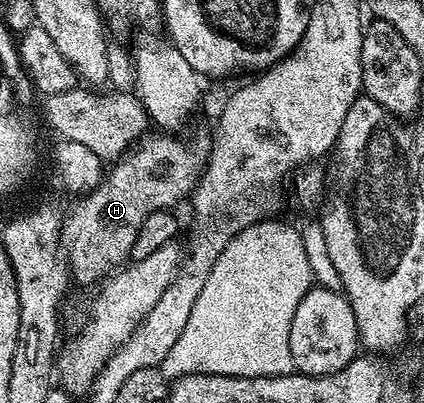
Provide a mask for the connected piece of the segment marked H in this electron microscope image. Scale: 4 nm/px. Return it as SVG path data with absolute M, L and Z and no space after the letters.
M149 132L144 135L143 138L140 139L139 142L136 143L135 146L132 147L131 150L128 151L127 154L123 155L115 163L116 166L112 171L110 169L103 175L103 178L100 181L100 185L96 187L95 190L91 190L88 193L85 193L80 203L77 204L76 207L73 208L69 214L66 214L66 217L62 222L62 242L66 247L66 261L68 264L68 268L73 279L76 278L80 282L97 282L97 284L103 283L105 279L109 277L113 272L121 269L129 261L132 249L134 248L134 240L138 240L138 232L142 228L142 224L146 224L146 218L153 214L154 212L158 212L159 210L172 210L176 208L176 205L179 204L180 201L187 199L189 195L191 195L192 191L196 189L197 182L200 181L200 175L204 173L206 169L206 163L208 161L208 154L210 151L210 142L207 137L204 138L196 138L192 143L183 142L182 139L176 138L175 133L172 132L156 132L160 134L155 134L155 132Z

